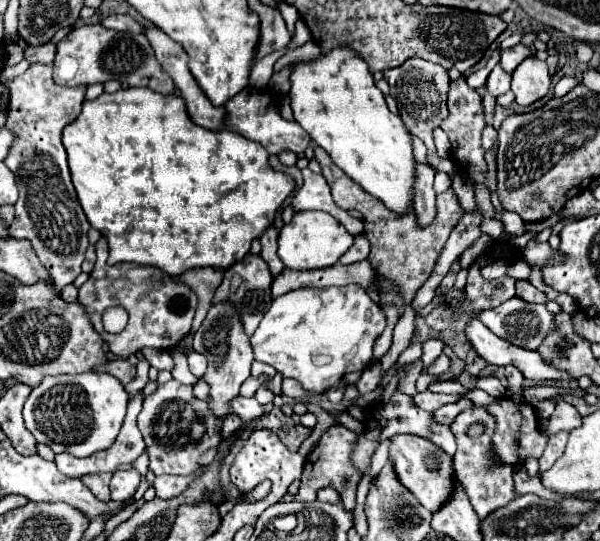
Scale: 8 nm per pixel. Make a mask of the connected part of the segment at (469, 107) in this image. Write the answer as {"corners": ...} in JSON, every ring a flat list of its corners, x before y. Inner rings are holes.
{"corners":[[461,76,459,80,453,80,449,84,449,116,447,120,443,122,443,130,445,134,449,136,451,140,451,158,453,162,463,168,463,172,469,174,469,178,473,180,475,184,475,196,477,196,477,202,481,206,481,212,485,218,493,218,493,220,501,220,505,224,505,232,511,236,511,238,517,238,517,236,523,236,527,230,525,230,525,224,523,220,517,216,517,214,505,214,503,208,497,208,491,200,491,194,485,190,483,182,485,182,485,176,487,176,487,164,485,164,485,158,483,158,483,148,481,148,481,132,485,128,485,112,483,112,483,104,481,104,481,98,479,94,467,86,465,82,465,76]]}

